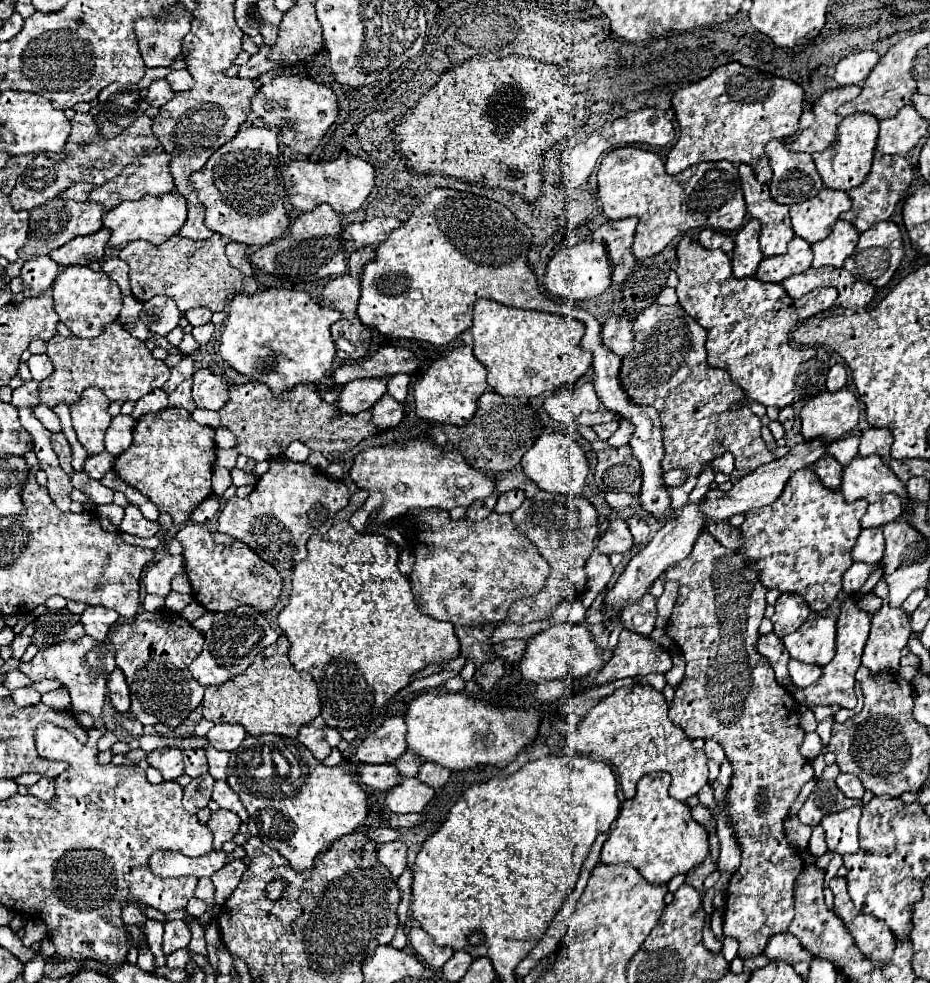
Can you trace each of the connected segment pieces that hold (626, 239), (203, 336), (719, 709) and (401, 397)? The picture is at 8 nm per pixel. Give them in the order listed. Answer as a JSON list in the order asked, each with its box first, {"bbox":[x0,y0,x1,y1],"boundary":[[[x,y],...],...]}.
[{"bbox":[593,218,639,264],"boundary":[[[623,218],[623,220],[609,220],[603,226],[599,226],[593,232],[593,240],[601,240],[607,246],[609,258],[613,264],[617,264],[625,250],[631,248],[635,240],[635,228],[639,224],[639,218]]]},{"bbox":[193,322,215,344],"boundary":[[[209,322],[209,324],[205,324],[205,326],[199,326],[199,328],[193,328],[193,338],[199,342],[199,344],[207,344],[209,340],[211,340],[211,334],[213,334],[213,328],[215,328],[215,324],[213,322]]]},{"bbox":[665,530,813,958],"boundary":[[[703,530],[693,546],[693,552],[665,572],[665,580],[681,582],[679,598],[667,624],[667,636],[681,648],[687,670],[675,690],[675,700],[669,704],[669,718],[691,738],[711,738],[719,742],[733,764],[733,778],[725,794],[727,820],[733,826],[735,840],[741,848],[741,866],[731,876],[727,888],[727,906],[723,918],[723,934],[739,942],[739,958],[751,958],[765,950],[771,936],[787,932],[793,910],[793,884],[803,870],[803,860],[789,846],[783,822],[801,788],[813,778],[809,760],[799,754],[803,730],[799,728],[799,704],[777,684],[771,664],[759,656],[755,644],[759,640],[759,624],[767,602],[767,588],[759,582],[759,572],[747,566],[749,560],[735,550],[721,546],[707,530]]]},{"bbox":[387,374,409,402],"boundary":[[[395,374],[387,380],[387,392],[397,400],[397,402],[405,402],[409,390],[409,376],[407,374]]]}]

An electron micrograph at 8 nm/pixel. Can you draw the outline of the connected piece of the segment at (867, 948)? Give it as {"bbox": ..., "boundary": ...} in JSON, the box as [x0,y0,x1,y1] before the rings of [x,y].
{"bbox":[829,878,895,962],"boundary":[[[833,878],[829,888],[835,896],[835,912],[853,934],[859,950],[871,962],[885,962],[891,958],[895,950],[895,936],[887,928],[887,924],[875,916],[859,914],[847,894],[845,878]]]}

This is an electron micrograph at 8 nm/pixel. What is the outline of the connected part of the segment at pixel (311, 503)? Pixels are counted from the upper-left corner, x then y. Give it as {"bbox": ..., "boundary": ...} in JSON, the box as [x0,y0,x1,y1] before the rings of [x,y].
{"bbox":[217,460,349,570],"boundary":[[[271,460],[267,474],[261,476],[255,490],[247,498],[233,496],[227,502],[227,506],[219,514],[217,530],[233,536],[235,540],[247,542],[265,562],[271,562],[271,566],[275,566],[277,570],[289,570],[295,566],[295,562],[301,562],[307,556],[309,536],[325,534],[331,528],[335,514],[343,510],[347,502],[349,502],[349,490],[341,480],[327,480],[325,476],[315,472],[315,468],[309,466],[307,462],[295,464],[291,460],[285,462]]]}

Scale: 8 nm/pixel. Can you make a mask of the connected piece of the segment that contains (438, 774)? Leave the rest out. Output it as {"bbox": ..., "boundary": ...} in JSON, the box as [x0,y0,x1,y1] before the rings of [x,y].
{"bbox":[417,762,451,788],"boundary":[[[427,762],[427,764],[421,766],[417,778],[419,778],[423,784],[431,786],[431,788],[439,788],[439,786],[443,786],[443,784],[449,780],[449,776],[451,776],[451,770],[449,770],[449,768],[443,768],[443,766],[439,766],[439,764]]]}

